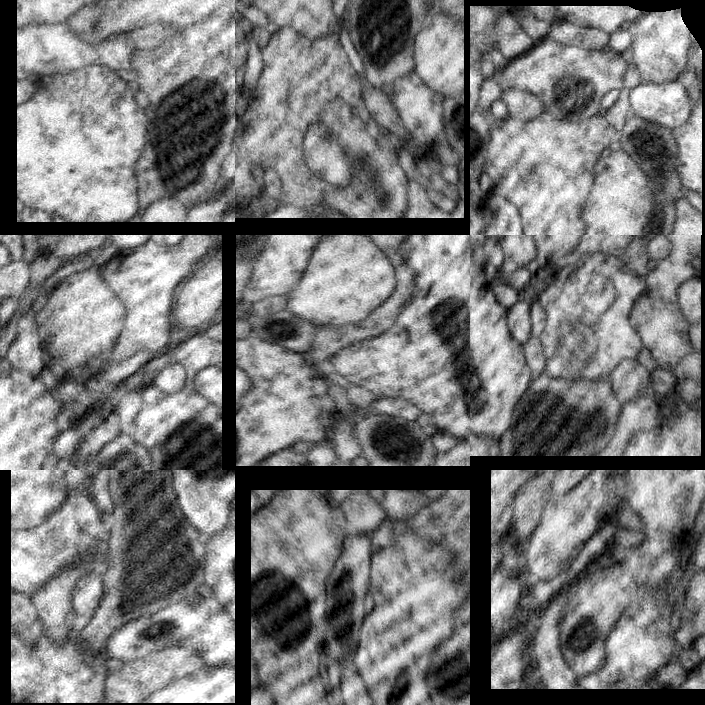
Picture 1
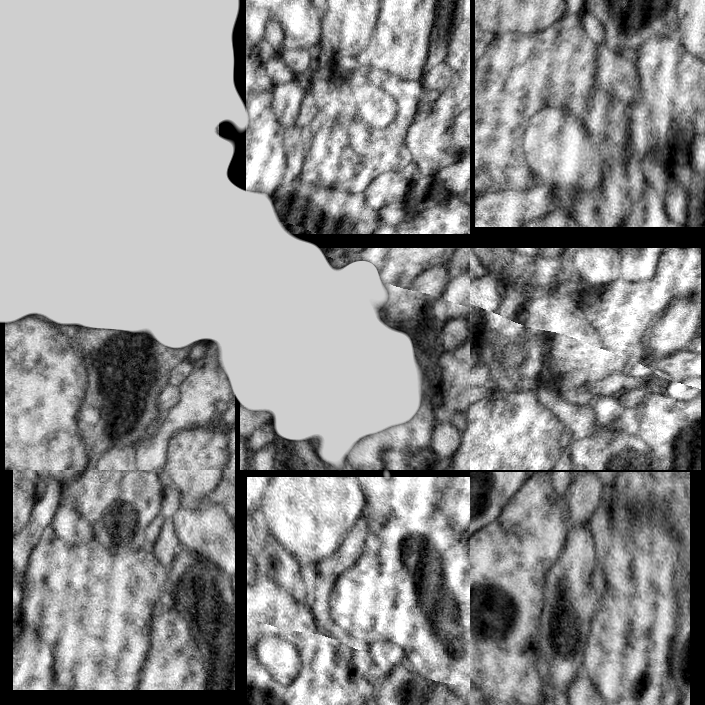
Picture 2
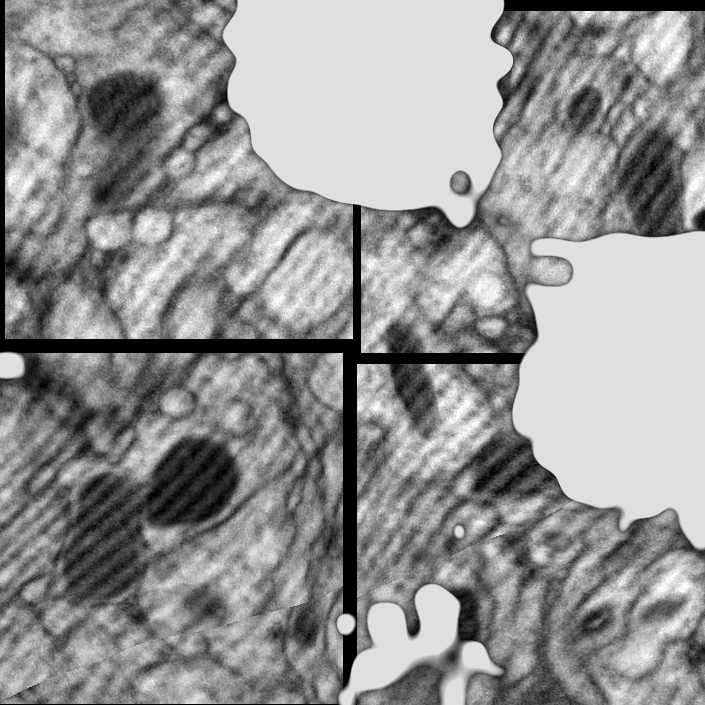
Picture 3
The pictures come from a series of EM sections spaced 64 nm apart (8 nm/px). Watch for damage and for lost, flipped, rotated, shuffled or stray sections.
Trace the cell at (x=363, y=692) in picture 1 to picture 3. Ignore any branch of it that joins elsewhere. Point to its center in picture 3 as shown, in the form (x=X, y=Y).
(x=328, y=687)

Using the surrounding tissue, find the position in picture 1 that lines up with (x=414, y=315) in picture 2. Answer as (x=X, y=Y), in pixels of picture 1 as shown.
(x=674, y=528)

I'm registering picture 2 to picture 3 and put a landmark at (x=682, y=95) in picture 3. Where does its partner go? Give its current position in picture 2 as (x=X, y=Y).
(x=218, y=505)

